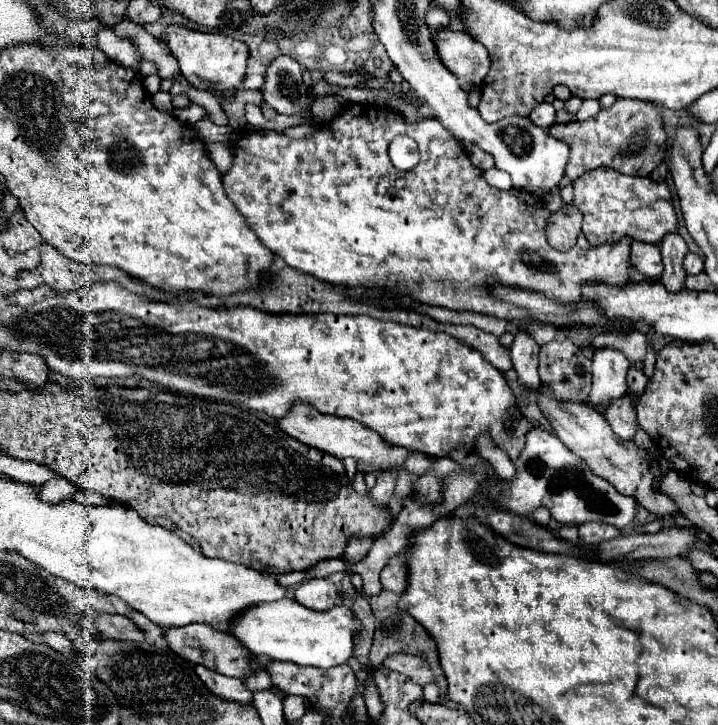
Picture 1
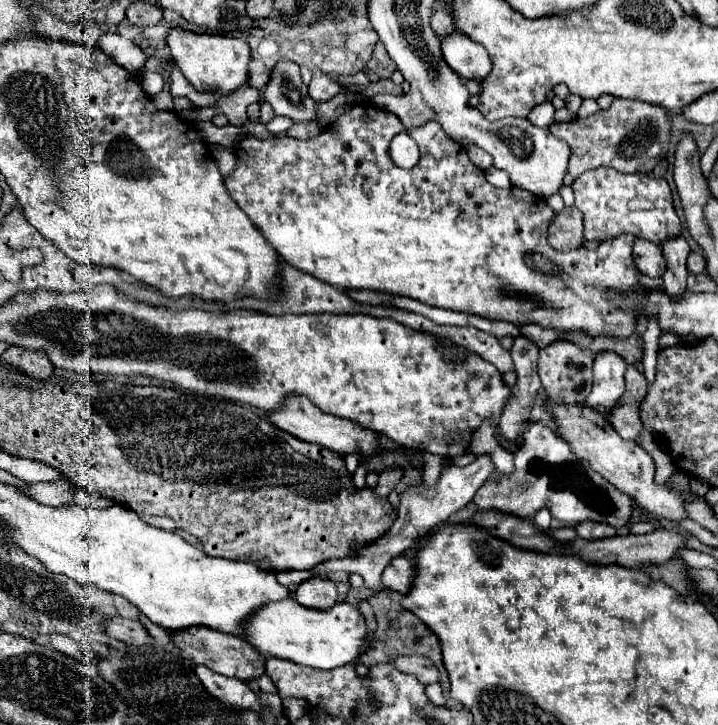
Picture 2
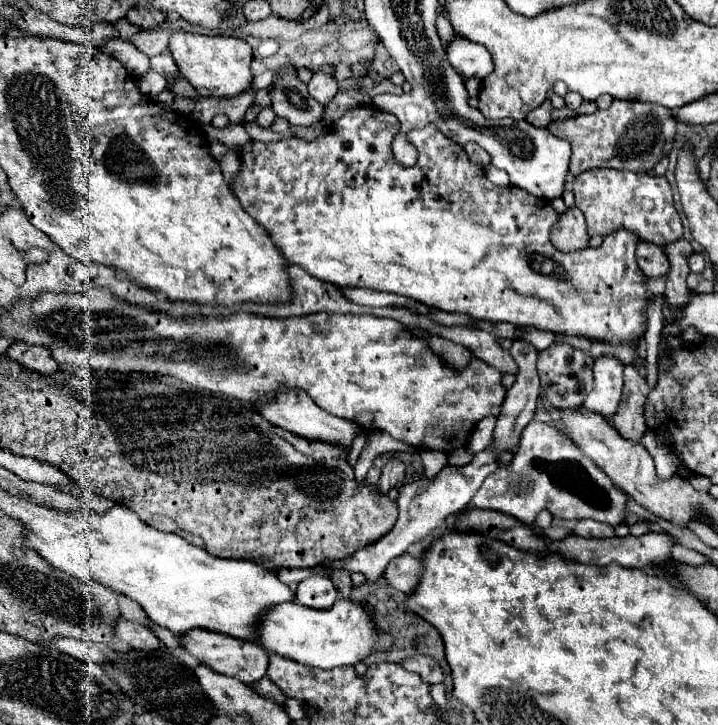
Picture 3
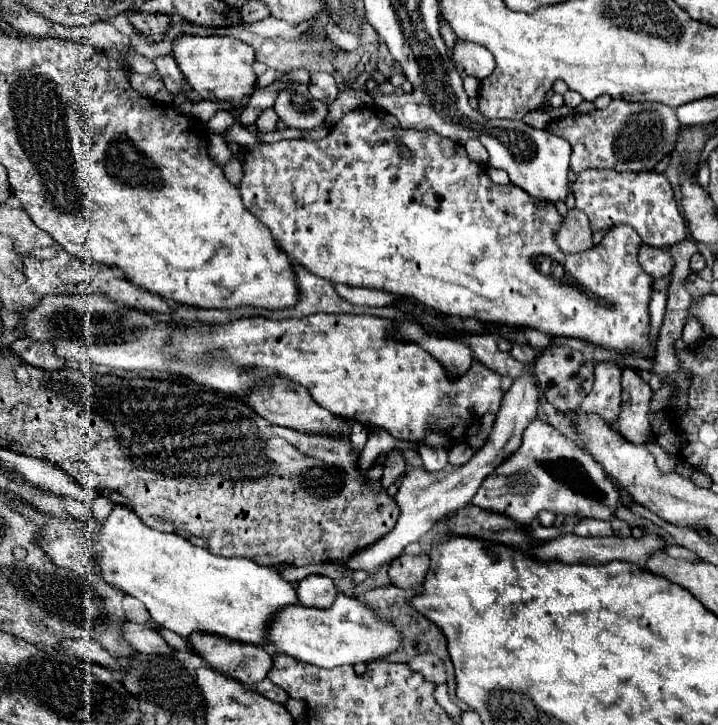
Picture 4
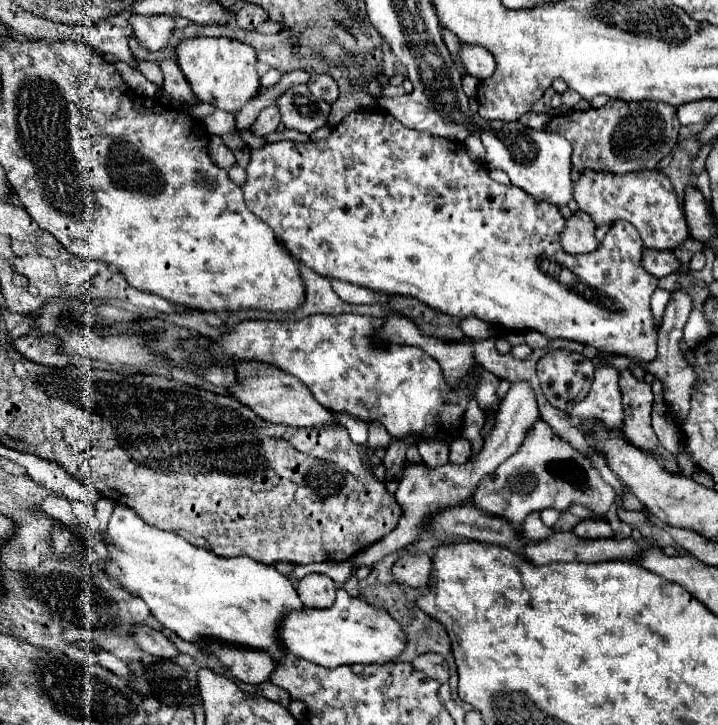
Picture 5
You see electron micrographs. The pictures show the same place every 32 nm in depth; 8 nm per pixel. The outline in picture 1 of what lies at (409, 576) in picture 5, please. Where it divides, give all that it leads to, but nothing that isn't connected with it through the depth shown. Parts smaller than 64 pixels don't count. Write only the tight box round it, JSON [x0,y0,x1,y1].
[380,554,408,594]

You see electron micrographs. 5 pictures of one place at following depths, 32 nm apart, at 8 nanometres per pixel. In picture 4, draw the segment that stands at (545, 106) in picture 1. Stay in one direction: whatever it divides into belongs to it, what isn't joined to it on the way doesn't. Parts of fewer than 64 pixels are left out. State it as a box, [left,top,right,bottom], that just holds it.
[522,110,552,128]

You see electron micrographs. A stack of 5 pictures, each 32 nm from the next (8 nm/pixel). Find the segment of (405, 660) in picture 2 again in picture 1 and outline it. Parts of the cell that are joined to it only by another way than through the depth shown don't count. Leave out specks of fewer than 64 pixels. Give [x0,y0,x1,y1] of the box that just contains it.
[384,654,434,686]

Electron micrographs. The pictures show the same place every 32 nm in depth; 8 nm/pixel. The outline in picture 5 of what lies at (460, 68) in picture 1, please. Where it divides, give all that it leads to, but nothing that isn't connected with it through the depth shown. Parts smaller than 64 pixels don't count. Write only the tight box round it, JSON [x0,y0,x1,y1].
[460,44,496,80]

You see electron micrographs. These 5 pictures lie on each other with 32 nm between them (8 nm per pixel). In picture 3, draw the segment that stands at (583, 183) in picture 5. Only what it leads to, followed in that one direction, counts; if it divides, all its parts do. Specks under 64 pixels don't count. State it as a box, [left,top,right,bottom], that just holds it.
[574,170,682,246]

